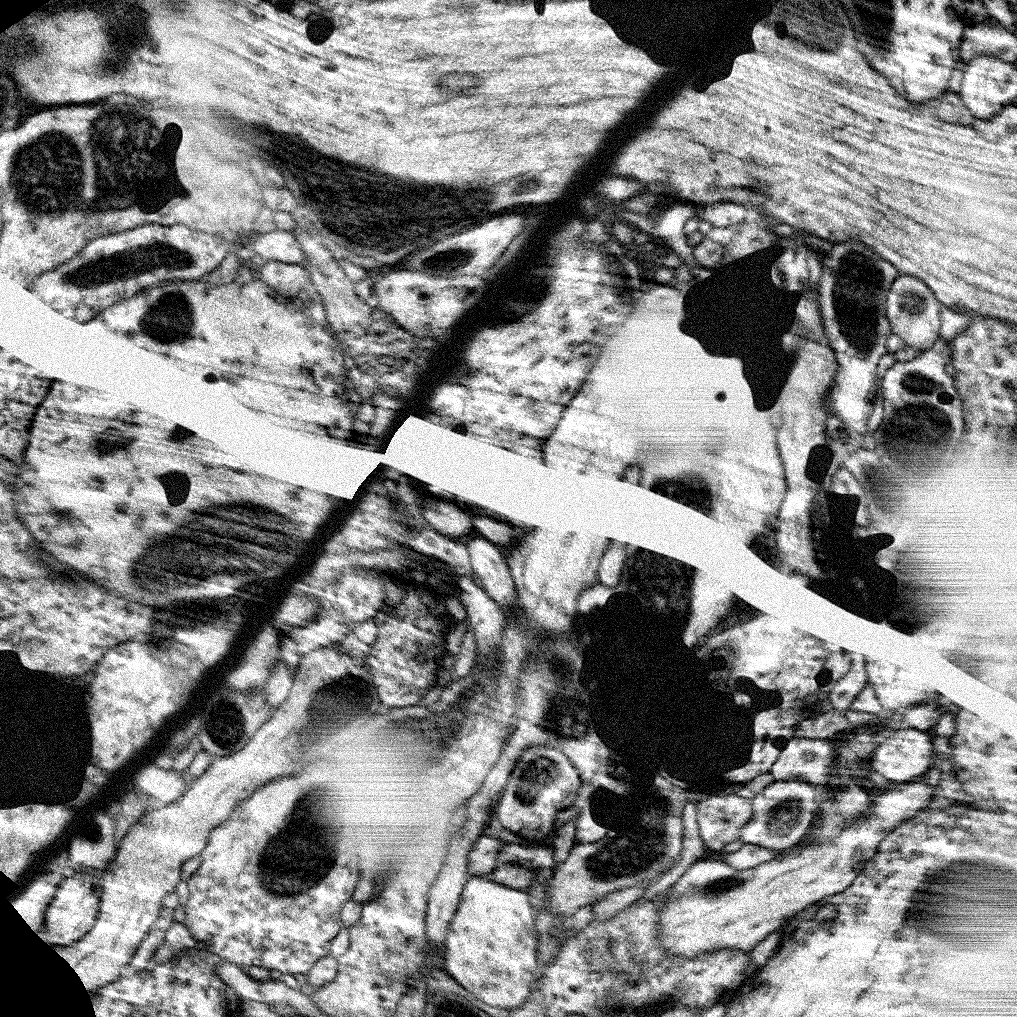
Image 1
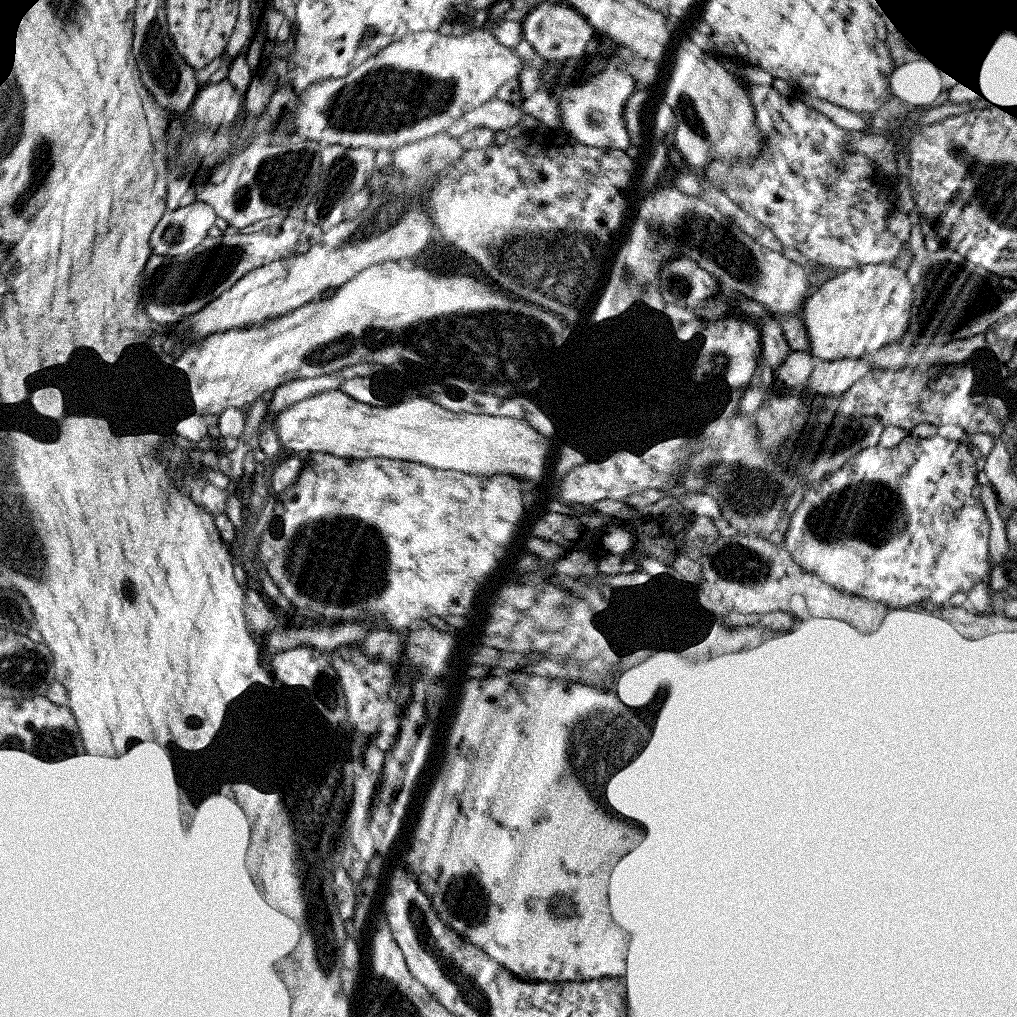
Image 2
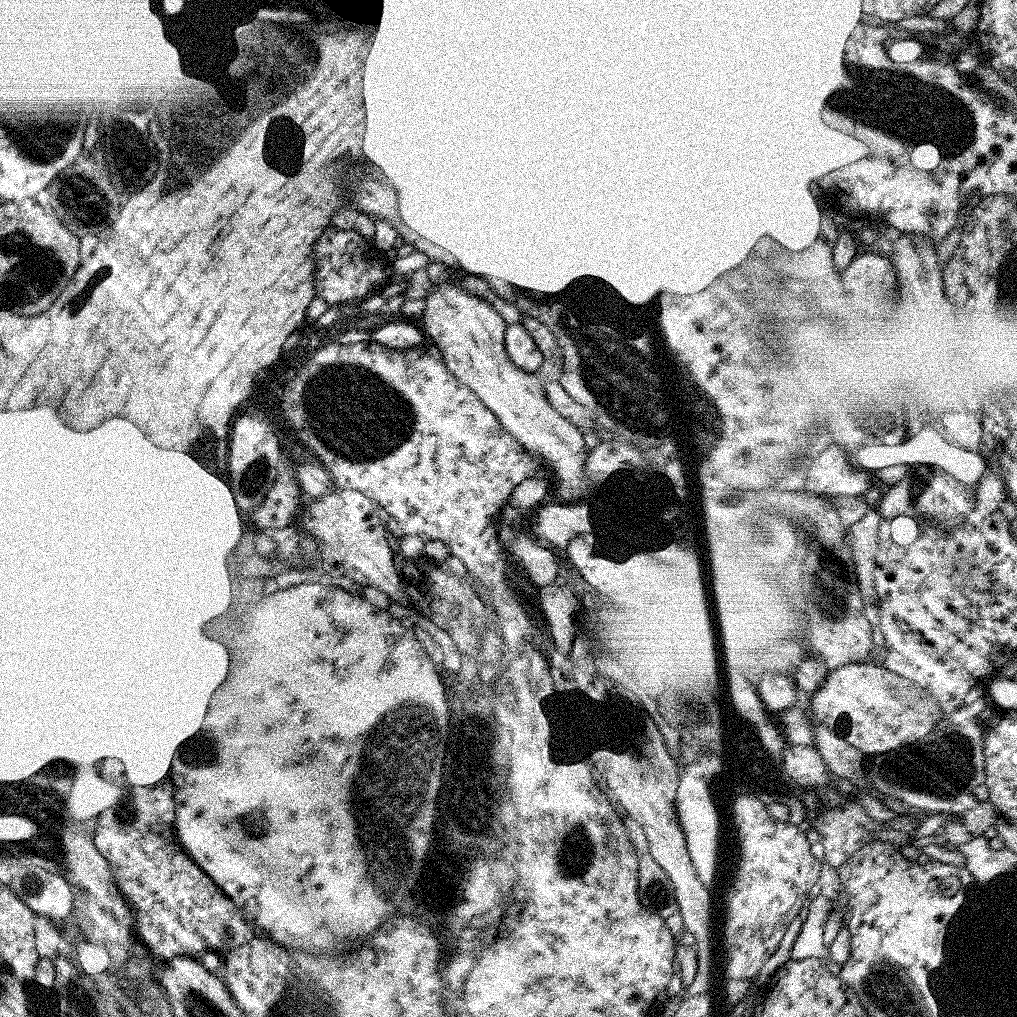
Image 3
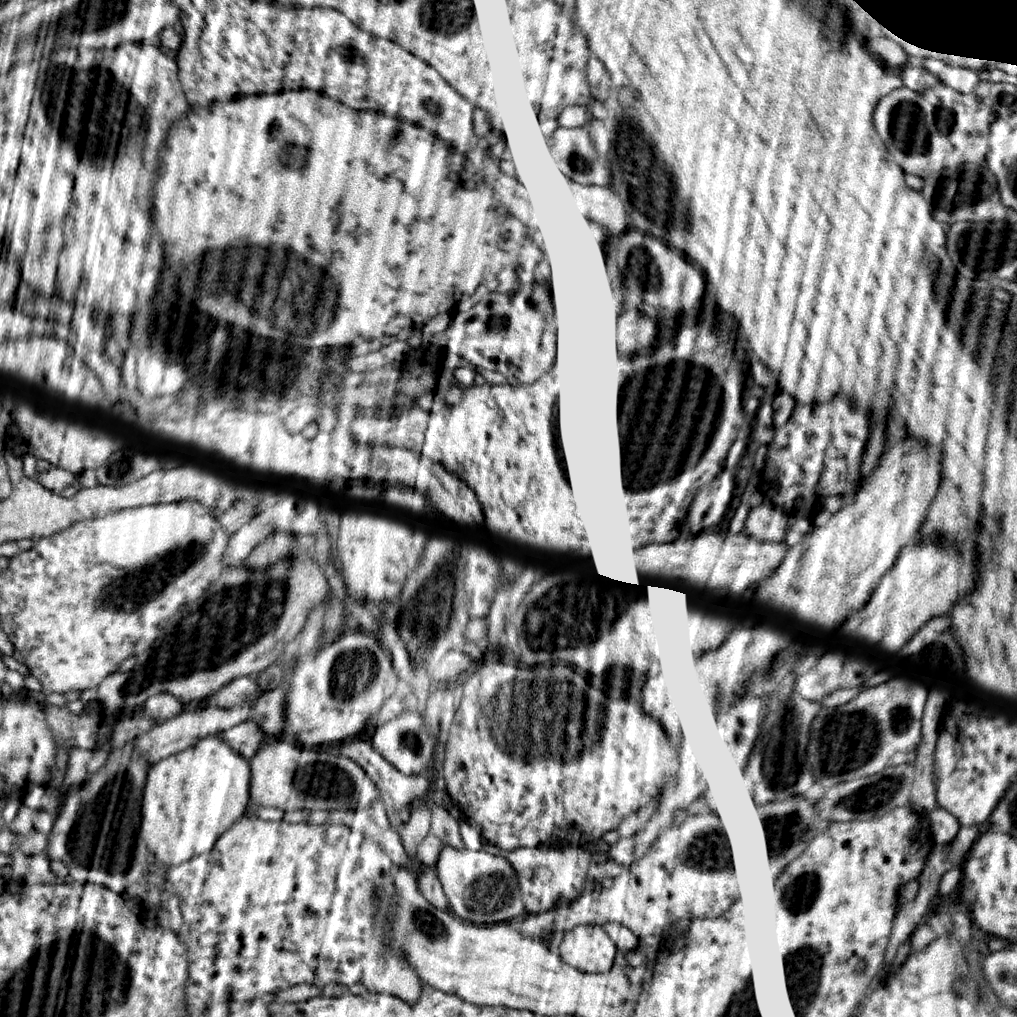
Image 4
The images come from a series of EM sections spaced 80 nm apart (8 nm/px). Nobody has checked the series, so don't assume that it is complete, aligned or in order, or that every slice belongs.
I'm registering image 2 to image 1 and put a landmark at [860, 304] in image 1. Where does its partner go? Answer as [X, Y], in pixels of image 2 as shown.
[197, 272]

